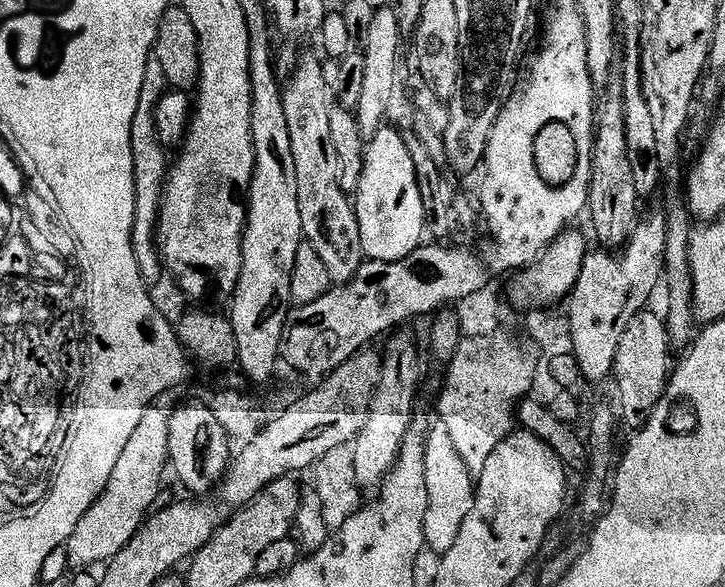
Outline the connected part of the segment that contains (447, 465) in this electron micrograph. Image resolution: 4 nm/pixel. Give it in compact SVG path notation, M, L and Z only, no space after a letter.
M436 428L436 431L434 429L431 431L426 442L425 476L427 484L427 508L426 518L423 519L424 541L429 551L432 549L436 552L435 555L441 556L447 553L457 540L458 531L460 531L470 510L473 509L475 483L472 472L459 456L457 450L451 445L449 436L438 428Z

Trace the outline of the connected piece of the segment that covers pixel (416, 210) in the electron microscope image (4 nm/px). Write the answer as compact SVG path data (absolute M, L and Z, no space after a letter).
M381 126L363 149L364 165L354 193L354 207L365 257L368 260L398 262L425 243L426 233L414 158L410 158L403 135L388 127Z

